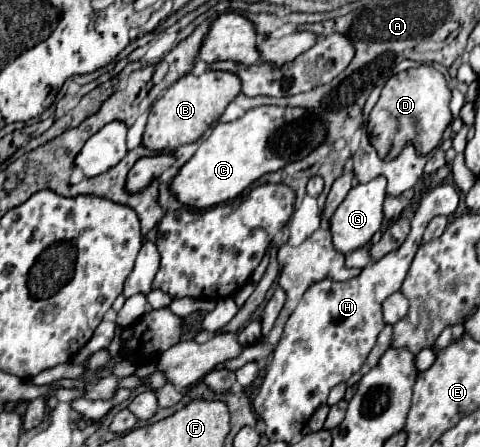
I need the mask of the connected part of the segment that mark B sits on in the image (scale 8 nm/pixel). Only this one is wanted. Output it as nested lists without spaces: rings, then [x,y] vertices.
[[[205,70],[203,74],[185,74],[179,78],[165,94],[153,104],[149,120],[143,134],[143,144],[149,150],[177,150],[183,144],[197,142],[223,114],[229,102],[241,92],[241,80],[233,72],[213,72]]]

